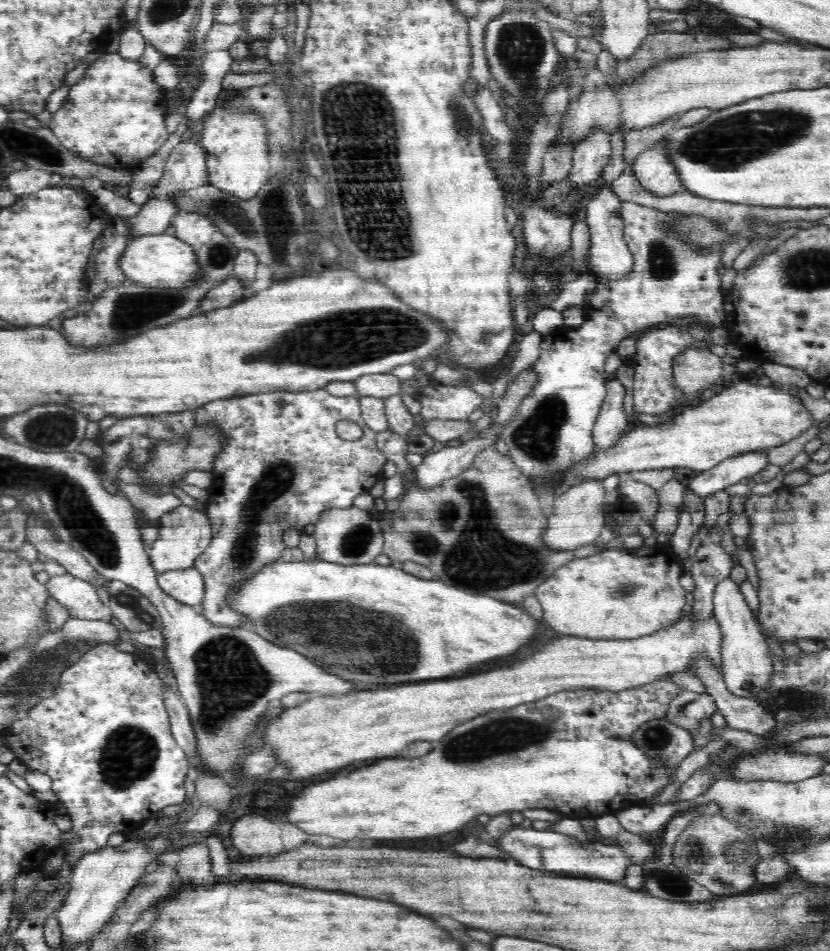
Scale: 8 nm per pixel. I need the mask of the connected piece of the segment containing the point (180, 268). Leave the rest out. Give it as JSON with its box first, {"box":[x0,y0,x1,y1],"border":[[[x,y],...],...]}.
{"box":[118,234,198,288],"border":[[[146,234],[129,240],[126,251],[119,260],[118,268],[132,284],[152,288],[179,288],[190,286],[198,278],[198,262],[190,245],[178,240],[174,235]]]}

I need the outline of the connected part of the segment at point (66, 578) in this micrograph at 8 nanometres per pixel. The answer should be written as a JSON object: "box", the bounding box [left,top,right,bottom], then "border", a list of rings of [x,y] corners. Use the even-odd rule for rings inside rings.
{"box":[45,573,114,622],"border":[[[66,573],[62,576],[51,576],[45,585],[49,597],[78,619],[110,622],[114,617],[108,604],[100,601],[96,588],[88,581]]]}

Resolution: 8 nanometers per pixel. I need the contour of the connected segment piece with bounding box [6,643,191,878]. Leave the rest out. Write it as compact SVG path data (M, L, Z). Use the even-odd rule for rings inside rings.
M96 644L96 648L88 649L84 651L79 658L75 660L74 664L62 671L59 674L58 680L56 680L56 688L53 696L49 699L42 699L35 707L34 710L26 715L26 718L16 720L10 726L8 734L6 735L6 746L14 752L16 759L24 763L30 770L38 770L38 772L47 774L52 778L54 782L54 794L58 796L57 800L60 800L62 804L66 804L68 808L68 814L70 814L70 822L72 832L76 832L80 836L80 842L68 850L68 860L64 862L62 868L60 868L60 876L62 878L70 878L70 874L73 874L72 868L80 861L80 856L84 856L82 852L94 852L94 850L103 849L107 846L107 838L114 832L120 832L123 835L129 835L134 832L134 828L142 826L142 822L156 810L163 810L167 806L179 806L186 798L186 789L184 789L184 778L190 771L190 763L186 758L186 753L180 748L180 745L176 743L171 732L171 724L169 714L166 712L164 694L165 690L169 689L169 686L160 677L154 676L155 670L150 670L150 666L142 660L136 660L132 653L118 652L112 644Z

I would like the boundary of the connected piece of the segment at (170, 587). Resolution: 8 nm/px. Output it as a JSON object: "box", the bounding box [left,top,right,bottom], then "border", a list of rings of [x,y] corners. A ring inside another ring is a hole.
{"box":[158,566,204,608],"border":[[[194,566],[184,570],[166,570],[158,574],[159,587],[176,601],[194,608],[203,604],[204,577]]]}

